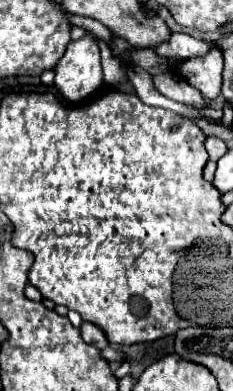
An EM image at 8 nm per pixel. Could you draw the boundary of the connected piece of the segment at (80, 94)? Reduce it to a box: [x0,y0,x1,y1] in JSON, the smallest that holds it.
[54,32,104,102]

